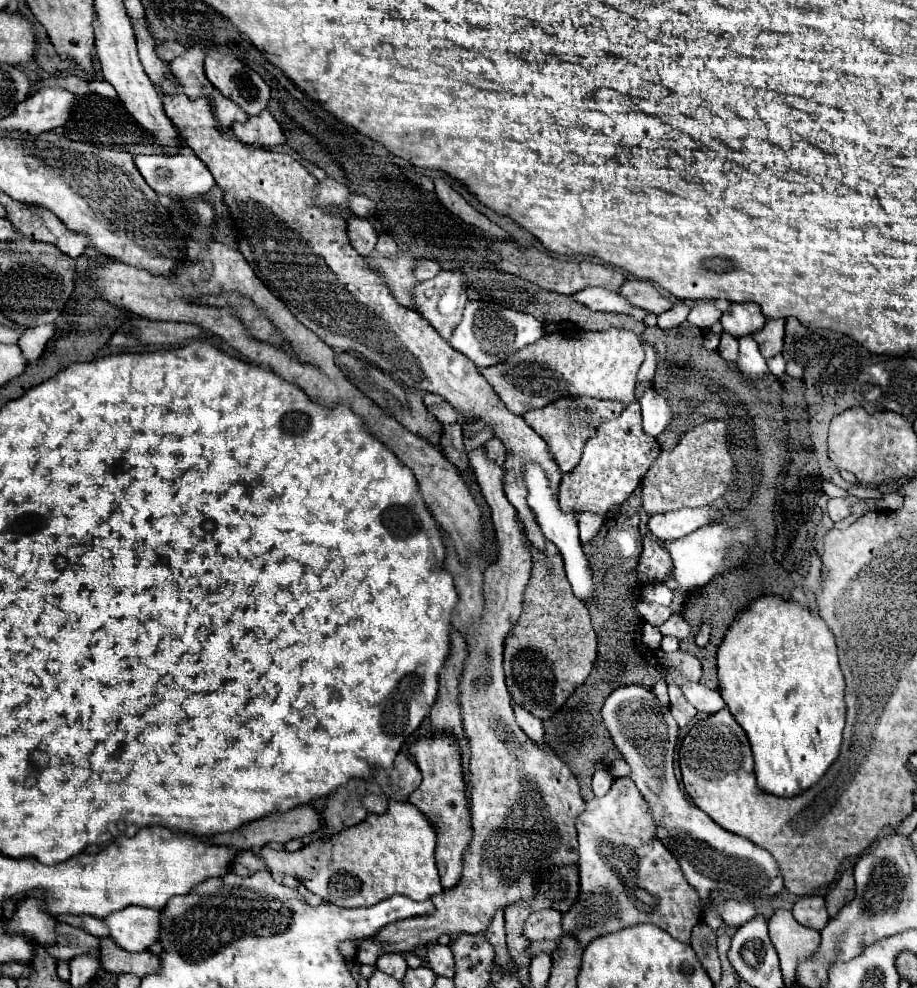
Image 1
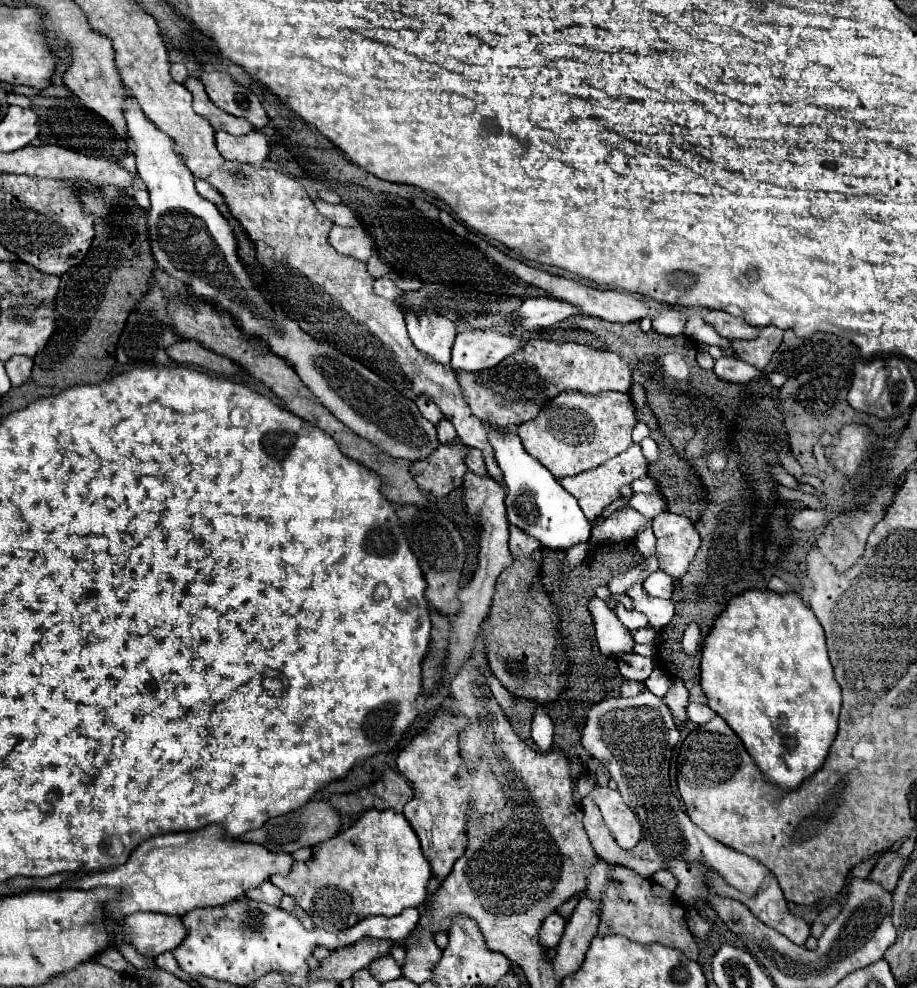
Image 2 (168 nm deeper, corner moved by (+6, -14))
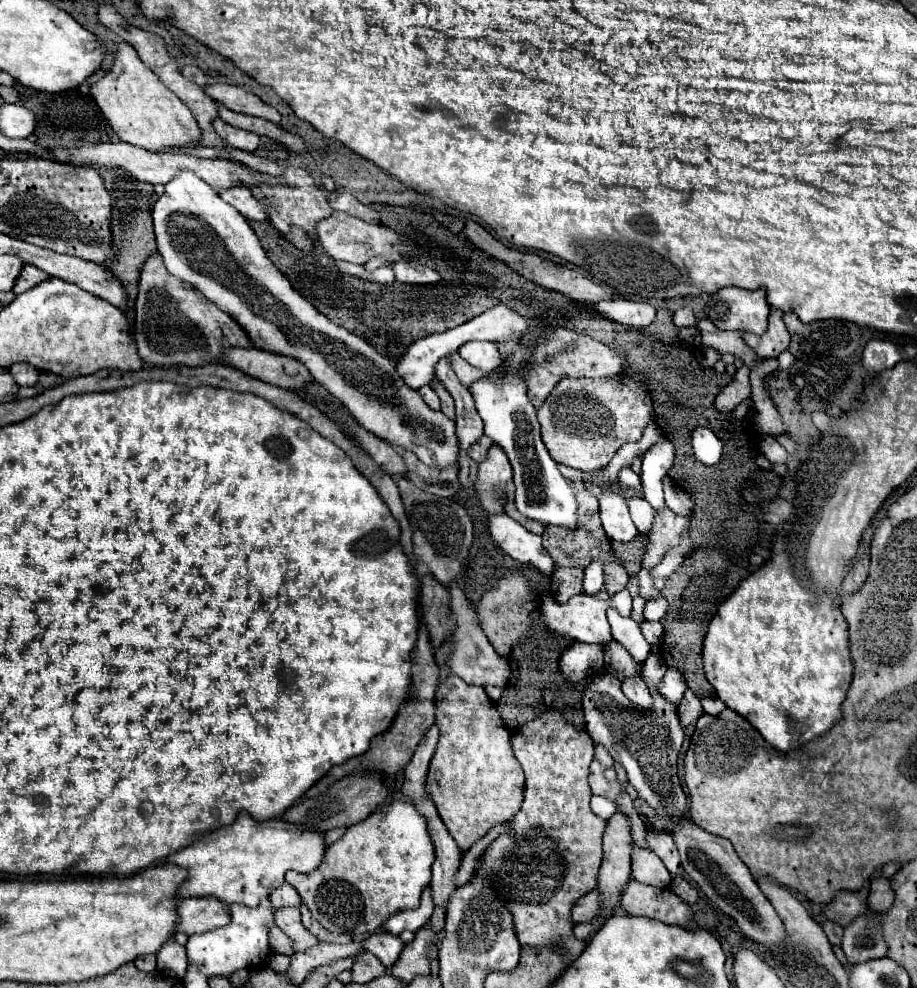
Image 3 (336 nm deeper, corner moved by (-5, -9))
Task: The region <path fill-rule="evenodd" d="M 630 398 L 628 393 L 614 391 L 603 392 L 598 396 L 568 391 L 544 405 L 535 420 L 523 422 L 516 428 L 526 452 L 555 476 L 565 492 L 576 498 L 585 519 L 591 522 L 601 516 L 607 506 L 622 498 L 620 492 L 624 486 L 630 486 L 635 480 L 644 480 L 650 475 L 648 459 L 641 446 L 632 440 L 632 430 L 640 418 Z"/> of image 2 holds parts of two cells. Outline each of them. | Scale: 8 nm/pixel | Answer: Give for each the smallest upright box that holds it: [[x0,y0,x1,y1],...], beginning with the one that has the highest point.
[[516,391,639,480],[559,442,650,522]]

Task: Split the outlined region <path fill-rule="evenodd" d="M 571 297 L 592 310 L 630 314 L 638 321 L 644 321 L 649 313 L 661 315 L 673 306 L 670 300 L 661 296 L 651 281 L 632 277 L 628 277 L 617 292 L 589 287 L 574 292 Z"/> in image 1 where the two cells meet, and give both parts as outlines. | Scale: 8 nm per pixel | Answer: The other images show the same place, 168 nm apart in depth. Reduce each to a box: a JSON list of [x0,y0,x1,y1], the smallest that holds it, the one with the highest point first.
[[617,277,673,315],[571,287,649,321]]

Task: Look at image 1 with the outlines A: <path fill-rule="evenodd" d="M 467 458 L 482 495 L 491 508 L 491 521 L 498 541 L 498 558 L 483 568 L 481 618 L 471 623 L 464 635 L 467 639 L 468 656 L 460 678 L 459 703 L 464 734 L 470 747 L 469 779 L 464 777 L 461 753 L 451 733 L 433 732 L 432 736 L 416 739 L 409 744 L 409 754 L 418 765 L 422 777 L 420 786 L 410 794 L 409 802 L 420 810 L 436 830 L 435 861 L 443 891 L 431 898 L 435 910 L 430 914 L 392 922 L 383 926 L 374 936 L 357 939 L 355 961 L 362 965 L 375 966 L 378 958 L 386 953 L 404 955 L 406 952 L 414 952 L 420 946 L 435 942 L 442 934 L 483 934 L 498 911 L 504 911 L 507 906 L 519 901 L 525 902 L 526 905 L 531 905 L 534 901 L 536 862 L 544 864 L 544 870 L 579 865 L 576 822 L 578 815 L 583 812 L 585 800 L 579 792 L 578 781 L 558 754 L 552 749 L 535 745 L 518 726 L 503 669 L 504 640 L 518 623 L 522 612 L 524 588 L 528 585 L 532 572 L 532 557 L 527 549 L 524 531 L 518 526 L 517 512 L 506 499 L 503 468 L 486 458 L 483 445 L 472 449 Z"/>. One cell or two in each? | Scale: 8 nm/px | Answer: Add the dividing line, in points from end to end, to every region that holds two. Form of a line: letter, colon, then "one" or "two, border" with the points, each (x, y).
A: two, border (466, 780), (472, 834), (462, 855), (460, 879), (451, 888), (443, 890)

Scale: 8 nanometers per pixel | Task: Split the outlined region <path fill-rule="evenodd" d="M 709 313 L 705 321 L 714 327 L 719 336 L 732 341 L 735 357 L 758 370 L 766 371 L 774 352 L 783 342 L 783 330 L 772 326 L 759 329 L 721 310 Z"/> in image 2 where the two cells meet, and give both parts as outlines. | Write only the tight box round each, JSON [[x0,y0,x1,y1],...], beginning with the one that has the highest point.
[[705,310,759,340],[733,326,783,371]]

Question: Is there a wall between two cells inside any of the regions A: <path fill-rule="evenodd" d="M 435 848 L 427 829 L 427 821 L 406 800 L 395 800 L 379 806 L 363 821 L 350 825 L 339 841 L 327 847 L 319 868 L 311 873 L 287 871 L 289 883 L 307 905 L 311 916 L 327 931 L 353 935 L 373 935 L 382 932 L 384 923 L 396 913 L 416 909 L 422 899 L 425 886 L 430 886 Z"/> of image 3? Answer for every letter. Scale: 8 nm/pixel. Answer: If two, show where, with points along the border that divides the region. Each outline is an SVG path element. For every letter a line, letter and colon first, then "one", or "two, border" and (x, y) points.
A: one

